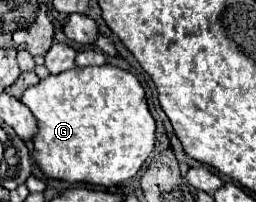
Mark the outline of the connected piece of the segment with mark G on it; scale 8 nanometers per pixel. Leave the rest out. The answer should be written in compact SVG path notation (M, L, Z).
M91 66L73 68L57 76L49 76L39 84L25 90L21 102L29 106L37 120L37 134L33 136L33 160L39 170L53 180L67 184L93 184L115 186L133 178L155 146L155 120L147 108L145 90L139 80L117 66Z

